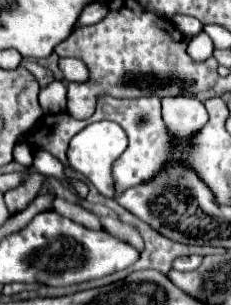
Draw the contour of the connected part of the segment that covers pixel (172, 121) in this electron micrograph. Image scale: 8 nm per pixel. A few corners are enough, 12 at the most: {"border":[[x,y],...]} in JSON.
{"border":[[164,97],[166,127],[182,141],[204,127],[208,113],[194,97]]}

